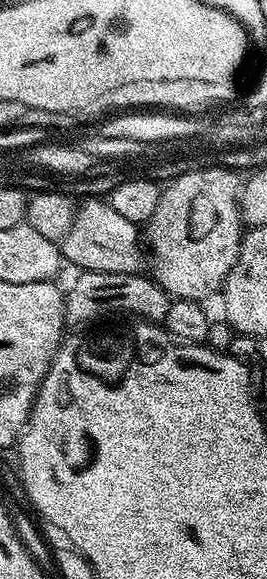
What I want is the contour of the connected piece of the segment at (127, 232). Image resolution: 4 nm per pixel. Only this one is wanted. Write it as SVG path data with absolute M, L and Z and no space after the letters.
M87 198L75 210L73 226L61 241L64 261L76 264L84 272L137 272L145 268L145 244L141 239L140 225L117 214L113 206L103 198Z

